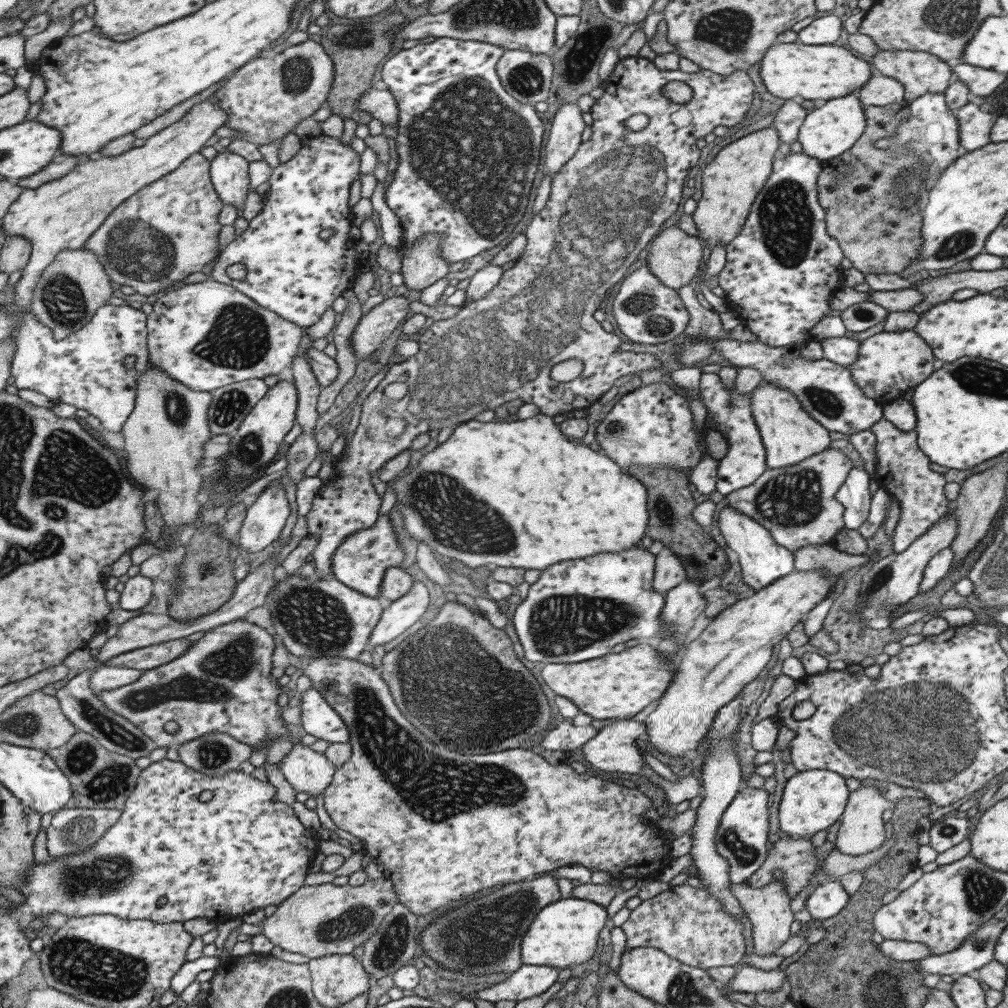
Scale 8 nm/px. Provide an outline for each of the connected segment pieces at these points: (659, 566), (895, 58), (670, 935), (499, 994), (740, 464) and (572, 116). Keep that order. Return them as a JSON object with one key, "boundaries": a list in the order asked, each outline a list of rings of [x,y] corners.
{"boundaries":[[[[663,547],[655,556],[654,573],[651,588],[659,594],[665,594],[686,580],[683,565],[668,548]]],[[[880,50],[872,56],[871,68],[878,74],[894,78],[903,86],[902,100],[909,104],[915,98],[927,93],[944,93],[949,85],[952,70],[945,61],[927,52],[915,50]]],[[[686,884],[673,885],[643,900],[630,911],[621,930],[625,933],[625,949],[653,948],[683,965],[703,971],[721,966],[734,967],[745,950],[742,924],[729,916],[719,899],[707,889]]],[[[522,965],[509,973],[503,982],[484,989],[471,989],[471,994],[479,1000],[489,1000],[492,1003],[498,1000],[519,1002],[545,992],[556,982],[558,971],[549,966]]],[[[717,373],[700,374],[699,393],[706,412],[711,414],[711,422],[715,424],[715,432],[723,436],[727,451],[725,456],[718,461],[716,467],[715,491],[726,497],[739,489],[749,487],[754,480],[761,476],[765,468],[764,447],[759,437],[759,431],[755,427],[755,421],[751,416],[750,393],[739,395],[735,389],[731,393],[723,389],[722,382]]],[[[576,102],[562,104],[553,115],[547,142],[545,142],[545,154],[543,156],[543,177],[554,174],[569,160],[580,145],[580,134],[585,128],[581,119],[581,112]]]]}

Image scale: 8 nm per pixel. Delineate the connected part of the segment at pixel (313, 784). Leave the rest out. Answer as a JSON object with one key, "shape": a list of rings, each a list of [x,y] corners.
{"shape":[[[292,745],[278,768],[295,792],[305,792],[309,798],[322,794],[336,769],[323,753],[305,745]]]}

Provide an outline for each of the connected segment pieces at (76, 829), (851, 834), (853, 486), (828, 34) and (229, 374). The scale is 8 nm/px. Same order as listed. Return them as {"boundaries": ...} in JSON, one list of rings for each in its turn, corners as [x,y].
{"boundaries":[[[[65,806],[52,814],[49,826],[44,830],[46,834],[45,848],[49,858],[82,852],[93,846],[99,837],[117,822],[121,810],[111,808],[79,808]]],[[[861,785],[855,791],[848,792],[845,808],[838,819],[839,828],[834,842],[836,849],[844,855],[859,856],[878,848],[885,838],[881,814],[887,808],[890,808],[890,802],[873,785]]],[[[853,467],[847,473],[843,485],[837,489],[835,500],[844,508],[844,528],[856,530],[867,518],[871,498],[868,490],[870,478],[864,470]]],[[[821,16],[796,33],[796,42],[809,45],[833,45],[841,32],[841,17]]],[[[211,278],[197,283],[182,285],[176,290],[166,292],[150,305],[152,308],[151,312],[146,314],[146,349],[148,350],[148,360],[158,370],[162,370],[167,376],[180,382],[180,384],[186,386],[189,390],[209,393],[215,390],[215,388],[221,388],[221,386],[227,386],[227,384],[233,384],[234,382],[241,382],[250,378],[262,379],[264,376],[269,376],[269,374],[277,375],[287,364],[292,363],[292,358],[297,354],[297,345],[302,335],[300,326],[297,326],[294,322],[289,322],[286,318],[281,318],[278,314],[267,310],[265,307],[259,306],[251,298],[247,298],[247,295],[241,294],[232,286],[214,281]]]]}

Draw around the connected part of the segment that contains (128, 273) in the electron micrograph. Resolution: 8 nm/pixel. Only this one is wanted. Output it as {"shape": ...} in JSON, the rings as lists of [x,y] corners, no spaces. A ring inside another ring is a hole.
{"shape":[[[201,153],[191,154],[191,156],[185,158],[179,166],[176,166],[175,170],[164,174],[161,178],[155,180],[155,182],[151,182],[150,185],[137,190],[137,192],[134,192],[128,199],[125,199],[121,204],[118,204],[99,225],[99,228],[96,228],[96,231],[91,233],[91,236],[89,236],[89,238],[87,238],[87,240],[82,244],[82,247],[85,250],[93,252],[93,254],[99,259],[99,262],[102,264],[103,270],[107,273],[110,281],[112,280],[119,285],[131,286],[135,294],[139,293],[143,297],[147,297],[158,291],[161,292],[161,290],[165,290],[167,286],[176,284],[188,274],[199,272],[205,264],[217,258],[216,256],[218,256],[221,249],[217,240],[221,226],[217,220],[219,220],[219,211],[224,203],[219,200],[218,194],[212,187],[210,176],[208,175],[209,167],[210,162],[207,161]]]}

